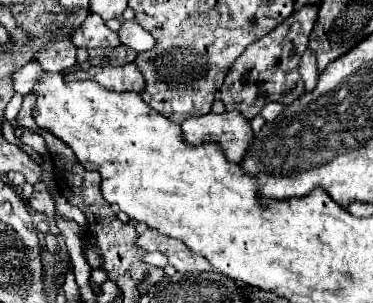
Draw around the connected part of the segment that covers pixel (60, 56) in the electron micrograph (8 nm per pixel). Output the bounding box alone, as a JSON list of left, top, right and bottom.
[34,39,76,73]

